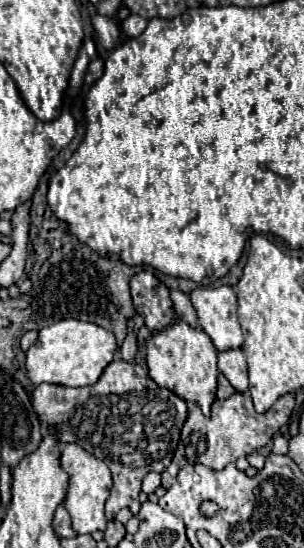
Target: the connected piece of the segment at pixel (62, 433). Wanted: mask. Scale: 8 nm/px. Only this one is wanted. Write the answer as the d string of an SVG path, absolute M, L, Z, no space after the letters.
M115 359L99 381L91 387L69 389L61 385L37 385L33 389L33 407L41 421L57 429L61 443L77 443L89 455L101 459L113 475L111 495L105 503L105 517L115 519L117 511L129 507L139 513L141 479L151 473L163 473L177 449L181 427L187 419L187 403L175 393L161 389L149 379L147 371L135 363Z

